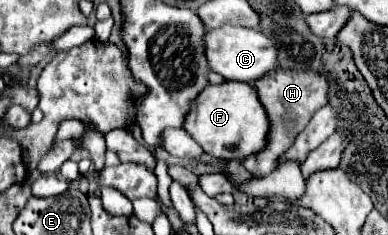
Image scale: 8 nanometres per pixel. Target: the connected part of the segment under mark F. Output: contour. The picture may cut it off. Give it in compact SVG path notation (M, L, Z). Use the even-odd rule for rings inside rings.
M227 81L223 85L209 85L203 89L197 101L193 101L191 113L187 115L183 127L205 149L207 155L225 161L243 161L265 149L269 135L269 117L259 101L257 89L251 83Z

